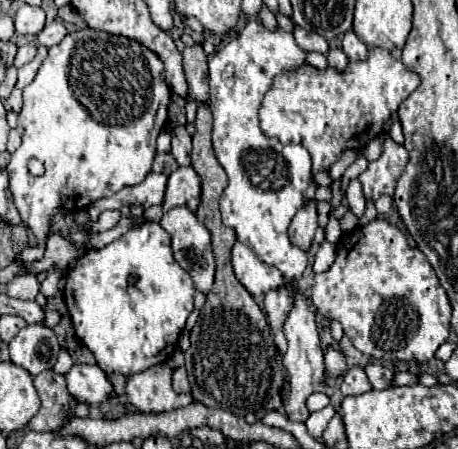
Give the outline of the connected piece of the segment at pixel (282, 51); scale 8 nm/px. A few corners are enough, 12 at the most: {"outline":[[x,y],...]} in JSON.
{"outline":[[250,20],[210,68],[222,222],[300,278],[288,226],[310,154],[266,138],[258,108],[304,64],[290,32]]}

